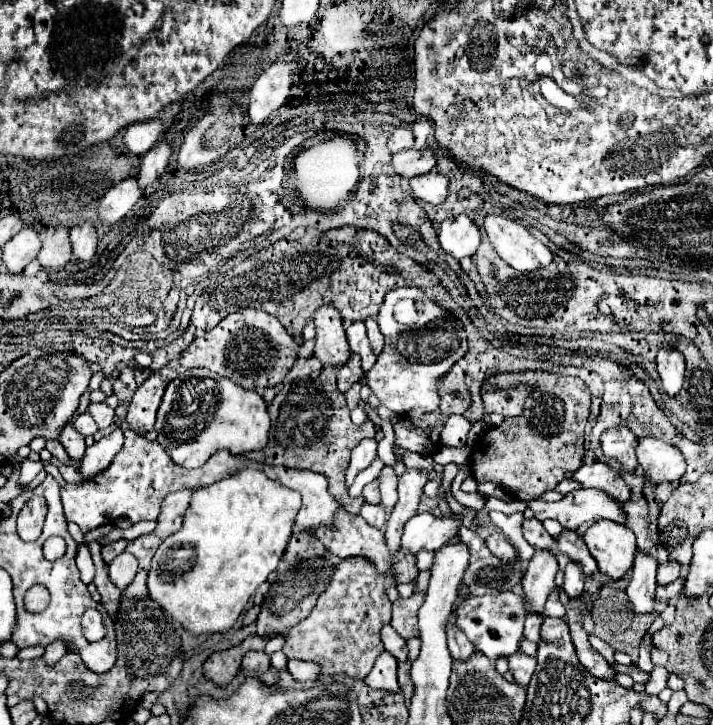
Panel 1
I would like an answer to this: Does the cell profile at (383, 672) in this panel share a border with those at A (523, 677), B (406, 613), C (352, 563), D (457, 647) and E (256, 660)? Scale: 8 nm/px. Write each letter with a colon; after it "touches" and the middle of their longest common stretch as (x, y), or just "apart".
A: apart
B: apart
C: touches (373, 664)
D: apart
E: apart

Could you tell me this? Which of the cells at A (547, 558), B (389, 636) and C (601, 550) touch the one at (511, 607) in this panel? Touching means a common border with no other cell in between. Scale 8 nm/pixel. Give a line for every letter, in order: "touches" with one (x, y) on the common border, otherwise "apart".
A: touches (524, 604)
B: apart
C: apart

